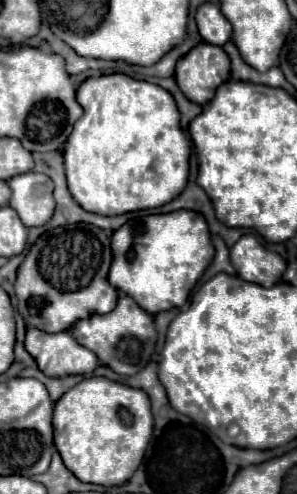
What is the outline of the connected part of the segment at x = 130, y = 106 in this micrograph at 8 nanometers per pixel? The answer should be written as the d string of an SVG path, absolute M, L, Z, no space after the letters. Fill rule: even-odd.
M109 74L109 76L97 76L97 78L87 78L79 88L77 88L77 102L83 106L83 116L73 124L73 130L65 142L65 176L67 176L67 186L71 196L75 198L75 202L85 208L87 212L93 214L101 214L101 216L117 216L117 214L127 214L127 212L135 212L135 210L149 210L149 208L159 208L163 204L167 204L169 200L173 200L175 196L181 194L181 190L187 184L187 176L189 176L189 140L181 130L179 124L179 110L175 104L175 98L161 86L151 84L151 82L141 82L141 80L133 80L125 74Z

